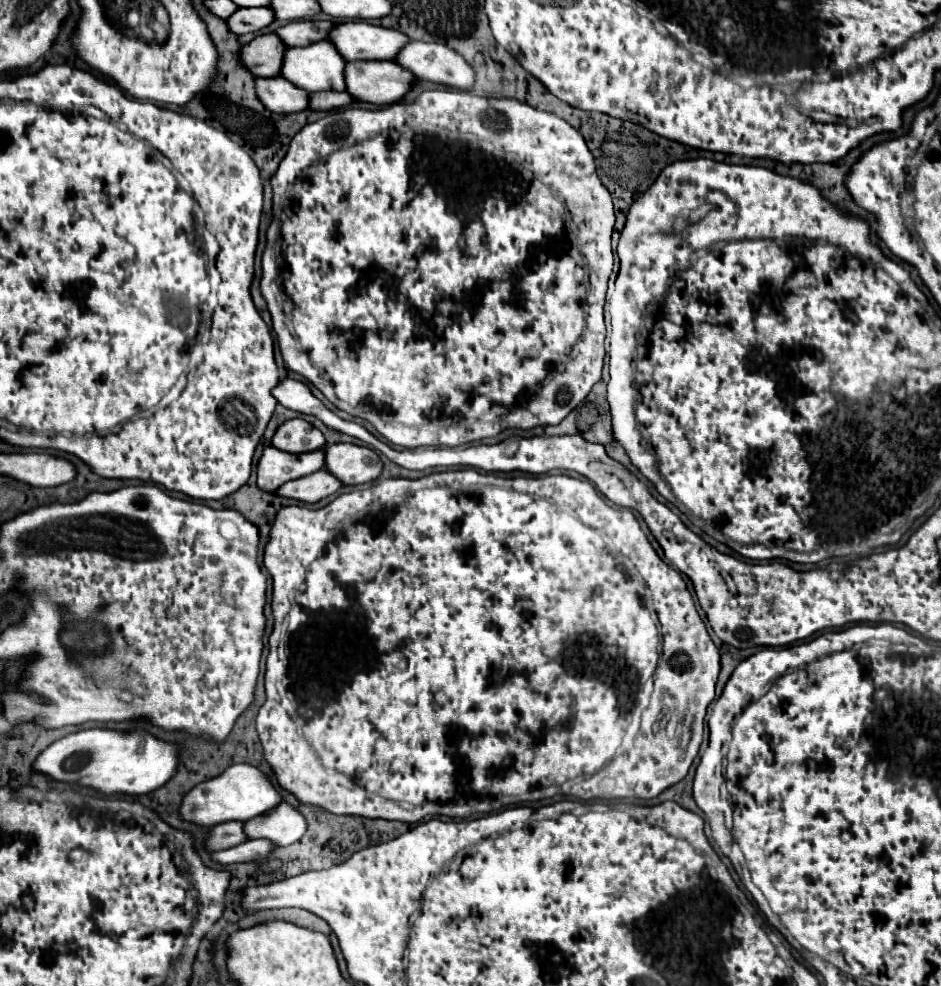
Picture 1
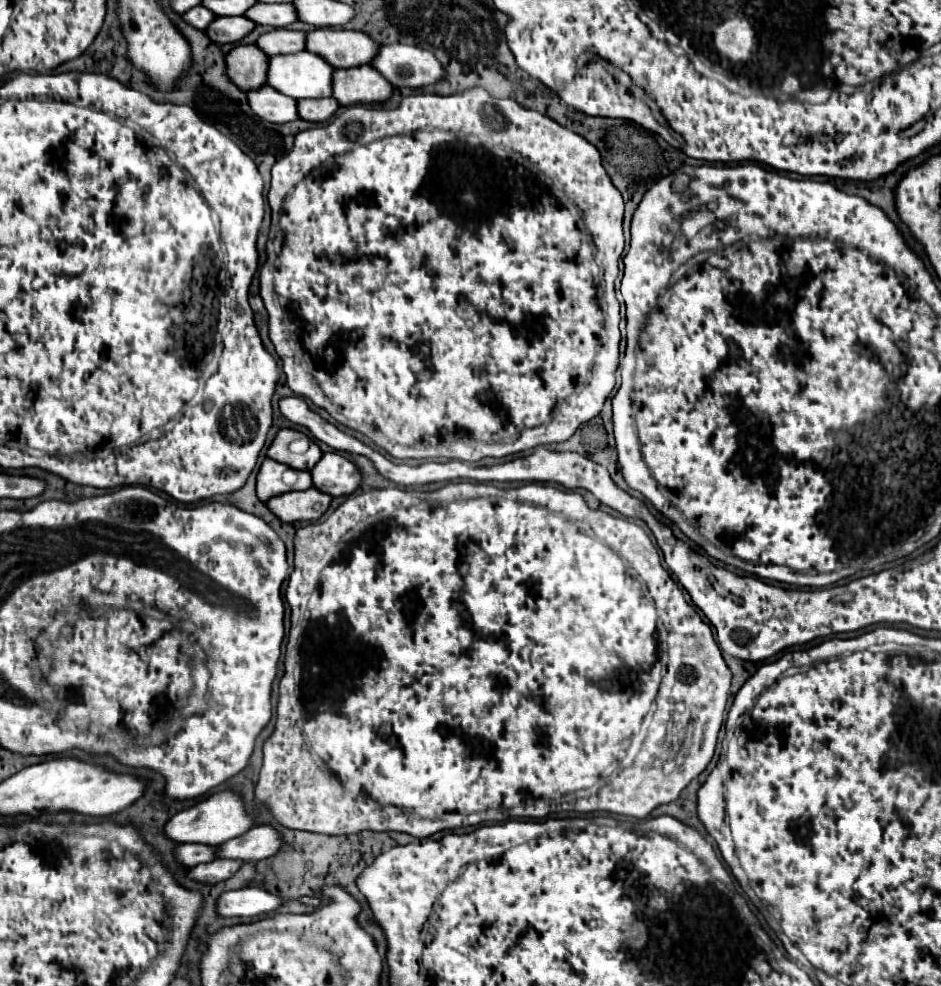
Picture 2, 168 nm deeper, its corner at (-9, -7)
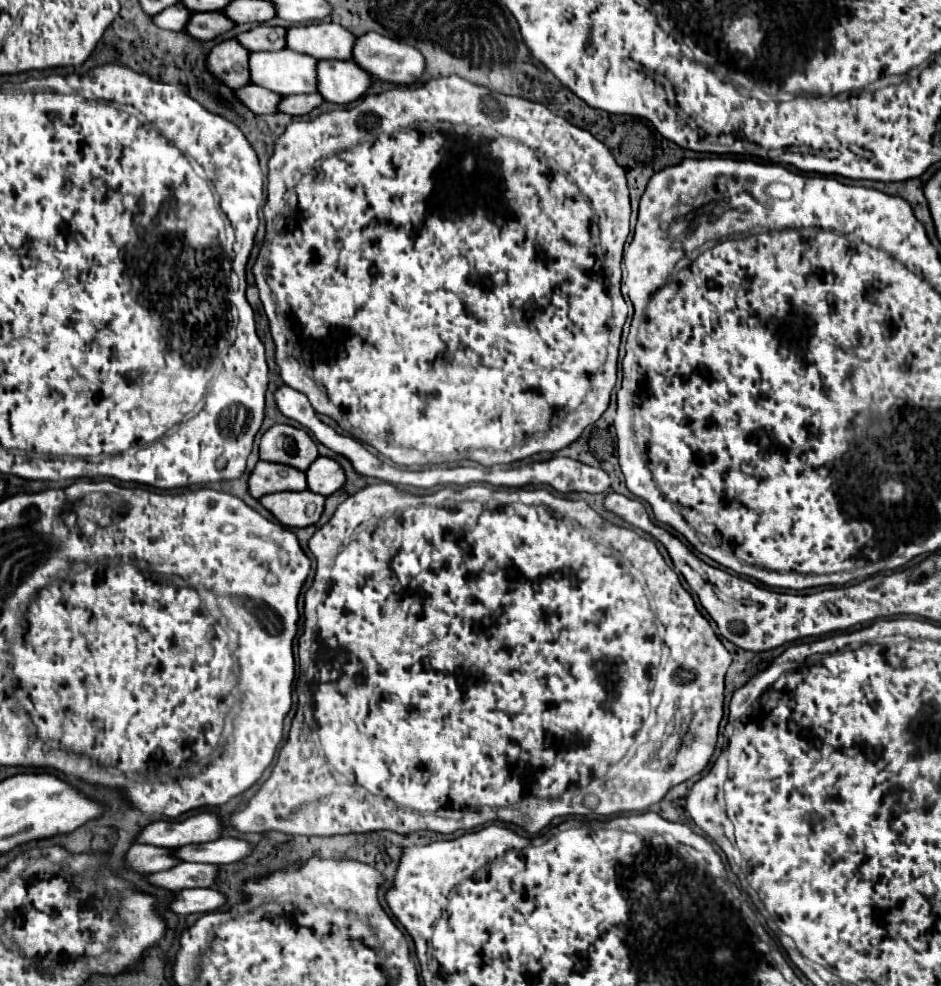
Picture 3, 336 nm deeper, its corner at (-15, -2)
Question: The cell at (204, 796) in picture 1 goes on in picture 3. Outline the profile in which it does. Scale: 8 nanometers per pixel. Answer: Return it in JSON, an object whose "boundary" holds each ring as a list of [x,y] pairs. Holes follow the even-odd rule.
{"boundary":[[[195,813],[181,823],[155,821],[135,837],[135,843],[179,849],[189,843],[207,843],[221,837],[221,819],[215,813]]]}

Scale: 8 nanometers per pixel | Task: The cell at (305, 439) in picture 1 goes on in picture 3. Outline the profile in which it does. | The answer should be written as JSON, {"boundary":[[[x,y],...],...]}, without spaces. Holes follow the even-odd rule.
{"boundary":[[[273,425],[263,433],[259,443],[261,461],[291,465],[301,471],[307,471],[317,455],[319,453],[313,439],[303,429],[289,425]]]}

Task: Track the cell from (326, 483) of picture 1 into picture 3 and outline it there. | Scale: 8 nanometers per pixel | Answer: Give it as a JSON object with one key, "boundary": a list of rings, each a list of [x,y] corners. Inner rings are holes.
{"boundary":[[[283,491],[265,495],[259,503],[285,527],[309,527],[319,521],[325,497],[311,491]]]}

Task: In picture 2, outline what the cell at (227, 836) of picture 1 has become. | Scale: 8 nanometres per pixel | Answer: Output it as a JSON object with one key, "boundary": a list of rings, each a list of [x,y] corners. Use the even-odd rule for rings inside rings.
{"boundary":[[[181,844],[179,848],[177,848],[177,858],[179,858],[179,862],[181,864],[185,864],[185,866],[189,866],[189,868],[193,868],[193,866],[197,866],[197,864],[201,864],[201,862],[213,862],[217,856],[213,854],[213,850],[215,850],[217,846],[205,846],[205,844]]]}

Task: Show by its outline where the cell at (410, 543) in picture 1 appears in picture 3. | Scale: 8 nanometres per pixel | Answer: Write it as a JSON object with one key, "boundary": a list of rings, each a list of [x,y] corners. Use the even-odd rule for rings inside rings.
{"boundary":[[[387,483],[369,485],[347,497],[337,507],[335,515],[311,537],[309,549],[317,559],[317,571],[313,585],[305,595],[305,619],[299,636],[300,671],[295,687],[299,693],[299,709],[291,723],[289,739],[279,751],[271,777],[261,785],[245,809],[229,815],[227,821],[221,821],[225,829],[233,827],[239,833],[281,831],[287,835],[319,837],[369,833],[381,829],[395,833],[427,829],[451,835],[455,831],[467,831],[499,821],[513,823],[531,839],[539,835],[539,831],[555,817],[587,815],[589,797],[597,799],[597,803],[591,807],[595,815],[617,815],[627,811],[643,811],[659,803],[665,793],[674,787],[670,792],[672,801],[677,801],[681,806],[681,785],[687,785],[688,793],[694,785],[691,783],[693,775],[696,775],[696,782],[713,766],[718,756],[713,755],[717,731],[721,734],[724,732],[728,724],[731,697],[741,687],[729,689],[725,671],[731,669],[731,655],[717,639],[717,626],[713,621],[707,621],[710,617],[697,595],[691,597],[683,589],[677,573],[667,565],[672,564],[672,561],[665,547],[638,528],[631,531],[605,521],[581,499],[569,501],[561,497],[567,493],[556,491],[559,495],[553,495],[545,489],[519,489],[515,495],[509,495],[485,489],[481,485],[463,487],[463,491],[442,487],[403,487],[400,489],[410,493],[401,493]],[[481,493],[487,495],[487,499],[479,499]],[[449,501],[461,503],[451,503],[449,507]],[[677,601],[685,601],[685,611]],[[619,661],[625,661],[625,665],[619,665]],[[711,755],[713,760],[707,766]],[[395,803],[403,807],[395,807]]]}

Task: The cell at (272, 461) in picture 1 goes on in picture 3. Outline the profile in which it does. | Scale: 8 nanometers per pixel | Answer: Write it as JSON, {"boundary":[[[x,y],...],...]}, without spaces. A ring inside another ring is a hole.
{"boundary":[[[257,461],[255,469],[249,475],[249,493],[255,499],[261,499],[263,495],[277,493],[277,491],[305,491],[307,481],[305,473],[299,469],[293,469],[289,465],[279,463],[267,463]]]}

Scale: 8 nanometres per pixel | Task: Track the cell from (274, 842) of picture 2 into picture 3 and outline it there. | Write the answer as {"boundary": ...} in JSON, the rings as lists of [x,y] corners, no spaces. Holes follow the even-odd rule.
{"boundary":[[[219,837],[215,841],[203,845],[185,845],[175,849],[175,857],[185,863],[209,863],[209,865],[225,865],[235,863],[251,853],[251,845],[233,837]]]}

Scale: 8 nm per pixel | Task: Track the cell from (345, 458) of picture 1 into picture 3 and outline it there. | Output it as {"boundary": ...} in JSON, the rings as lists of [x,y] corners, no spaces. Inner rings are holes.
{"boundary":[[[317,457],[311,467],[305,471],[307,475],[307,487],[313,493],[319,493],[323,497],[335,493],[345,483],[345,473],[339,467],[337,461],[329,457]]]}

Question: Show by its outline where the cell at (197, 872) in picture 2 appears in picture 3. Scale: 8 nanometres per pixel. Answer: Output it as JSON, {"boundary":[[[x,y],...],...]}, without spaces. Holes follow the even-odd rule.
{"boundary":[[[181,863],[167,871],[147,875],[147,883],[161,887],[165,891],[183,891],[195,887],[213,887],[217,877],[217,867],[207,863]]]}

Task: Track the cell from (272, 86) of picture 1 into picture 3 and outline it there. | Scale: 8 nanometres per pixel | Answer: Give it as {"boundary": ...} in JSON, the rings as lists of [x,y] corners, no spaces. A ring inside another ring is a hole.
{"boundary":[[[245,85],[243,89],[235,91],[235,97],[239,97],[239,101],[243,101],[243,105],[247,105],[247,109],[251,109],[255,115],[275,113],[277,103],[281,101],[281,95],[257,85]]]}

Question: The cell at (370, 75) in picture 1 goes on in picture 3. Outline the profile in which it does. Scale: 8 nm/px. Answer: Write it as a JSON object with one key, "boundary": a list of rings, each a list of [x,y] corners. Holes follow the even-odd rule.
{"boundary":[[[319,61],[319,95],[325,101],[347,105],[365,95],[371,77],[353,61]]]}

